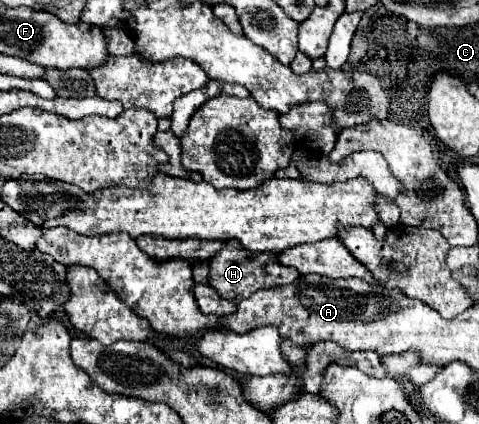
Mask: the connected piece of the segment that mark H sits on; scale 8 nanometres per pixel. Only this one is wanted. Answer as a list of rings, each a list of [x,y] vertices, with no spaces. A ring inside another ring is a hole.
[[[229,239],[225,241],[223,249],[219,253],[215,253],[211,259],[211,287],[225,299],[231,299],[233,303],[239,303],[243,299],[247,299],[249,295],[253,295],[253,291],[259,289],[271,289],[271,287],[279,287],[279,285],[289,285],[299,277],[299,271],[293,267],[285,267],[277,261],[277,253],[265,251],[265,253],[257,253],[257,251],[249,251],[245,247],[241,247],[241,243],[237,243],[237,239]]]

